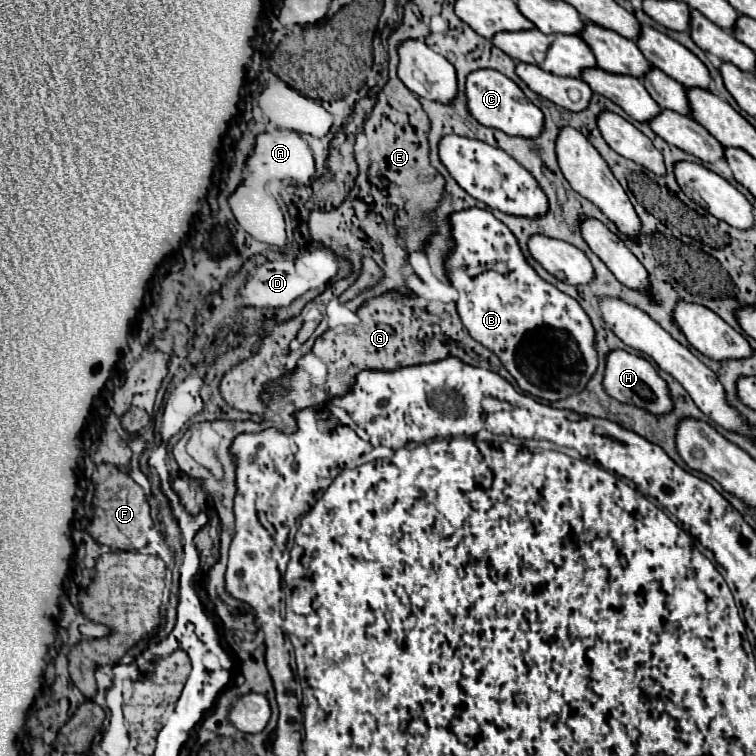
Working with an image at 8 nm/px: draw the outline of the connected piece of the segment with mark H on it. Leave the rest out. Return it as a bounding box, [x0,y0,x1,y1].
[602,349,672,413]

